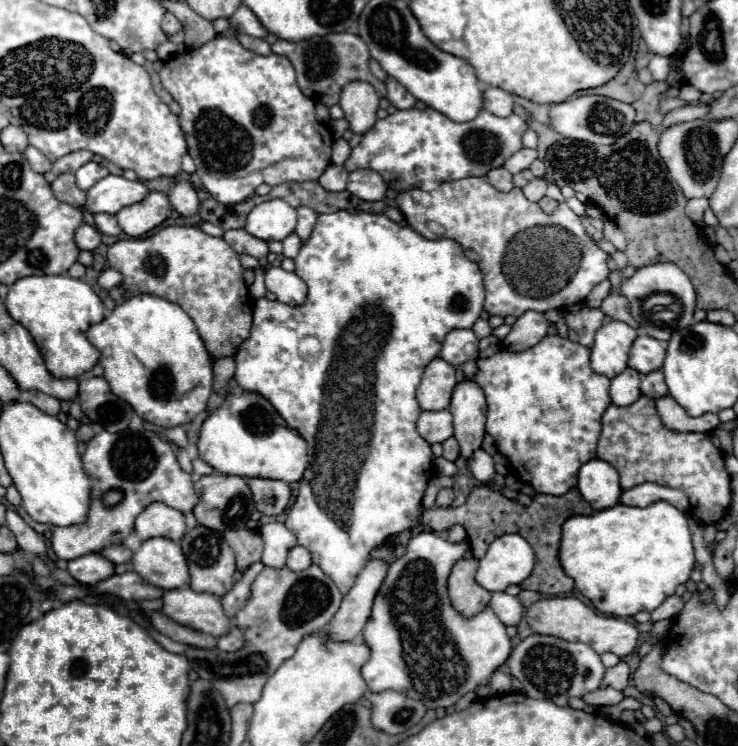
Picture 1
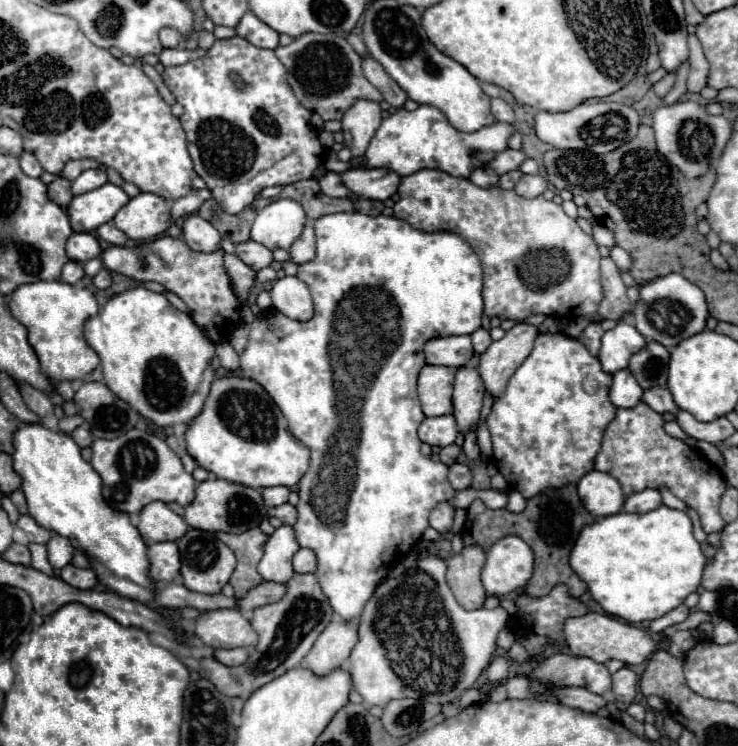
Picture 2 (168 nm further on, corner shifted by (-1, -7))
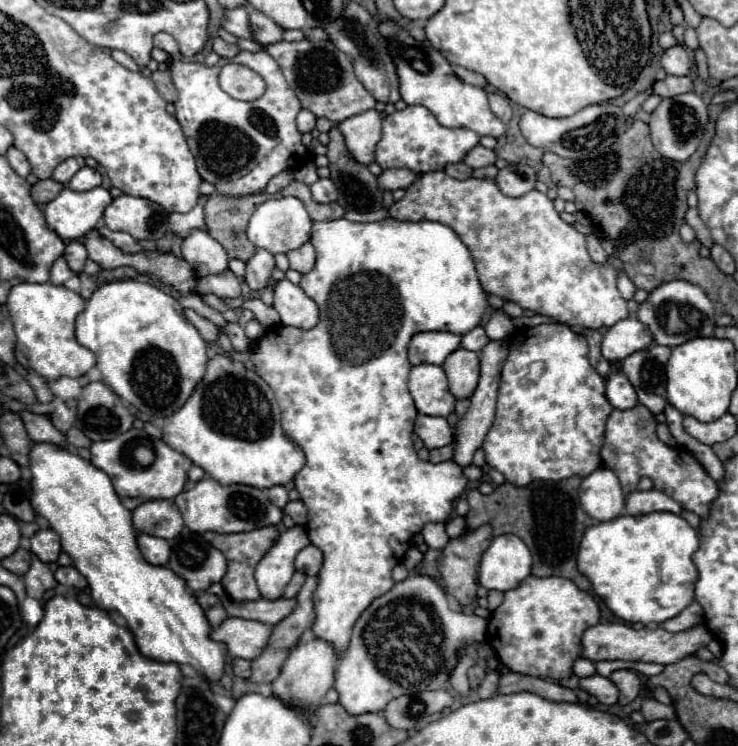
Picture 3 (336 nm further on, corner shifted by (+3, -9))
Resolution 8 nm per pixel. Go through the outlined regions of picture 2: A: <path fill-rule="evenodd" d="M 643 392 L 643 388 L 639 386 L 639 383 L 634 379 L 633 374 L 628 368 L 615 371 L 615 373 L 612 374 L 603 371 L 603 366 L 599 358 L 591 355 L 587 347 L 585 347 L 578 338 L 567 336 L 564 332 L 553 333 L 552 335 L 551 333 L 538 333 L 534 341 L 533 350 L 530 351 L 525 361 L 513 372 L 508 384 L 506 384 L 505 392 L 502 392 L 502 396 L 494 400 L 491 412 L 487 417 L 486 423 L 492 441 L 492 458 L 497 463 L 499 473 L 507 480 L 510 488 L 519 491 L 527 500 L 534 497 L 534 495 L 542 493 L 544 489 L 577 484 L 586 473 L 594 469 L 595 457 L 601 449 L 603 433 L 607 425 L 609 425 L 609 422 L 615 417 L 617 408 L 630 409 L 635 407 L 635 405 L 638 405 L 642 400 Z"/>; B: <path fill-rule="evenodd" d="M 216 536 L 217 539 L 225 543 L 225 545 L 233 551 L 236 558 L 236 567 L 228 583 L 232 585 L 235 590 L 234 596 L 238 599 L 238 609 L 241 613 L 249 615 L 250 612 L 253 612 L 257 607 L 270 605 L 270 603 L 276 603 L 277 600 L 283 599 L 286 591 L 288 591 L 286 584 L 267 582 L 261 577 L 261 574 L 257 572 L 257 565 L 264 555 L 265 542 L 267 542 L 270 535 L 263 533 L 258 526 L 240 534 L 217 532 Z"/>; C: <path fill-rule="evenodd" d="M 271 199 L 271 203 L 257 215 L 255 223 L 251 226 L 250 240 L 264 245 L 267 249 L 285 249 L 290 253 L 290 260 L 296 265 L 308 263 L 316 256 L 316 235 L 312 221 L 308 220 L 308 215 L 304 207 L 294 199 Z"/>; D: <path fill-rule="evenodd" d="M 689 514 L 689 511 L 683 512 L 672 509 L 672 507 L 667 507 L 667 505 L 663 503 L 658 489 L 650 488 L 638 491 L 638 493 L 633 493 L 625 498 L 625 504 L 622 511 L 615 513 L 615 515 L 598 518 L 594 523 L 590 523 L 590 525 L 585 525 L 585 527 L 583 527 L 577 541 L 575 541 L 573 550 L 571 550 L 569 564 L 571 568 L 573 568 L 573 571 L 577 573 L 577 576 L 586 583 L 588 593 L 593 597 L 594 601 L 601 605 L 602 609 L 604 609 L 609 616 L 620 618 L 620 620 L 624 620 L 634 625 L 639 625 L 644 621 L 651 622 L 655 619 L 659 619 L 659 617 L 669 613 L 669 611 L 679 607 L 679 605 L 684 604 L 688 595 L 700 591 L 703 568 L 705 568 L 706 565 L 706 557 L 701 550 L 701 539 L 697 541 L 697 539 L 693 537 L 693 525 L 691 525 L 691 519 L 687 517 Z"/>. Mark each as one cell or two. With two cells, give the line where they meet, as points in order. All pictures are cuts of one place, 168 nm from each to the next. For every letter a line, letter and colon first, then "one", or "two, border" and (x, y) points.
A: two, border (612, 374), (608, 389), (608, 399), (618, 407)
B: two, border (263, 581), (253, 586), (238, 600)
C: two, border (309, 221), (298, 236), (288, 250)
D: two, border (664, 504), (642, 513), (622, 510)

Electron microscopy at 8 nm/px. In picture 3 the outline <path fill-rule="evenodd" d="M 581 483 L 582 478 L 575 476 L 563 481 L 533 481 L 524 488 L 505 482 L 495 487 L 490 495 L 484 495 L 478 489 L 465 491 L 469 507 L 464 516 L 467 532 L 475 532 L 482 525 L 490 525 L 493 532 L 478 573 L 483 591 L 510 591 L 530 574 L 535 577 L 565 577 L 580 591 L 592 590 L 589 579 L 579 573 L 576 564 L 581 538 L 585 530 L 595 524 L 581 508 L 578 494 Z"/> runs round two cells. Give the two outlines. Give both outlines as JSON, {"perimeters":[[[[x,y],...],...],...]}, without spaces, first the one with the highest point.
{"perimeters":[[[[569,477],[563,481],[533,481],[524,488],[514,487],[508,482],[495,487],[490,495],[484,495],[478,489],[465,491],[465,498],[468,501],[468,512],[464,519],[466,519],[467,532],[475,532],[481,528],[482,525],[490,525],[492,528],[493,537],[499,535],[513,534],[520,537],[525,545],[527,545],[532,556],[532,574],[535,577],[551,577],[559,576],[570,579],[575,583],[580,591],[589,592],[592,590],[589,579],[579,573],[577,569],[577,555],[581,538],[584,532],[589,527],[595,524],[593,518],[589,517],[581,508],[579,498],[580,485],[582,483],[581,477]]],[[[513,534],[499,535],[492,538],[490,547],[483,553],[478,582],[485,592],[494,589],[504,592],[518,587],[530,574],[532,574],[532,556],[524,541]]]]}

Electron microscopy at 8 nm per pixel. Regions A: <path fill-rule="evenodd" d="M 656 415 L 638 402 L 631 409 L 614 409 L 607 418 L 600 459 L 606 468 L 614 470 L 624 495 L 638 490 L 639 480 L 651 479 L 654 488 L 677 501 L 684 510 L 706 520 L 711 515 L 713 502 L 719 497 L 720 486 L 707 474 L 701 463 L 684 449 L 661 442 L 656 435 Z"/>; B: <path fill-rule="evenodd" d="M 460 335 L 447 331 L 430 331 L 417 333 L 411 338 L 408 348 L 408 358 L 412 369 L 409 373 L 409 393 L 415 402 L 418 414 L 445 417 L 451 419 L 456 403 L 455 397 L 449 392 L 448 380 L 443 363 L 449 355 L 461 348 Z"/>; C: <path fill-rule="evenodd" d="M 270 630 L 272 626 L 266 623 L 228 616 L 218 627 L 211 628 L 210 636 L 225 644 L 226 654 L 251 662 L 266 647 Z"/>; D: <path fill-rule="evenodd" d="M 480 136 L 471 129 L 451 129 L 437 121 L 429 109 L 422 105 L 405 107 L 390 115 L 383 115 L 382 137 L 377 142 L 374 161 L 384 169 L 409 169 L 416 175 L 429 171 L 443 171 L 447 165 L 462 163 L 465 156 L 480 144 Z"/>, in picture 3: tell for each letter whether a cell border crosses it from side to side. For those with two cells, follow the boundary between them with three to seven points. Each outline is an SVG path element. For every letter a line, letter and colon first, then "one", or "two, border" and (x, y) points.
A: one
B: two, border (412, 366), (422, 363), (438, 364), (441, 366)
C: one
D: one

